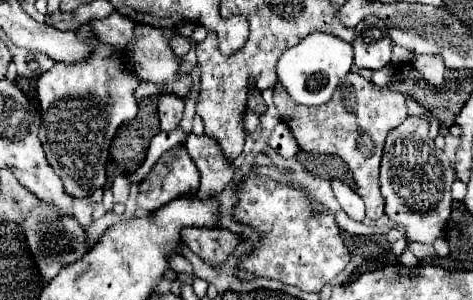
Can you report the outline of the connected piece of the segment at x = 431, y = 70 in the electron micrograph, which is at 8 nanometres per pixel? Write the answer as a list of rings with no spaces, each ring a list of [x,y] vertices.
[[[411,53],[408,62],[423,74],[423,78],[425,78],[433,88],[443,88],[443,86],[445,86],[445,82],[447,82],[447,66],[443,64],[443,58],[441,58],[441,56]]]

